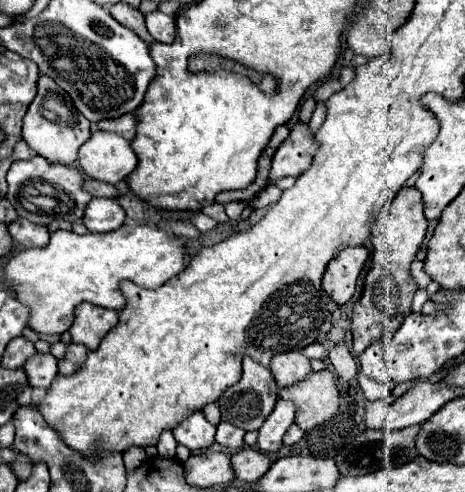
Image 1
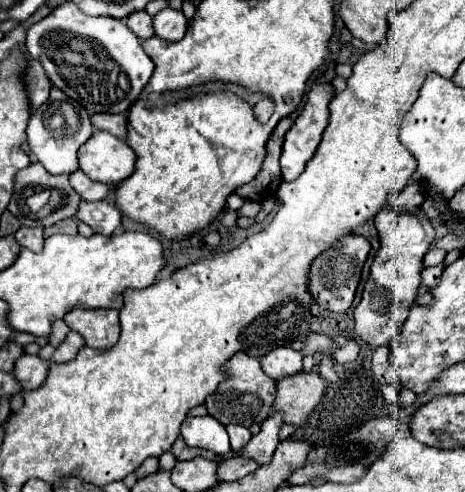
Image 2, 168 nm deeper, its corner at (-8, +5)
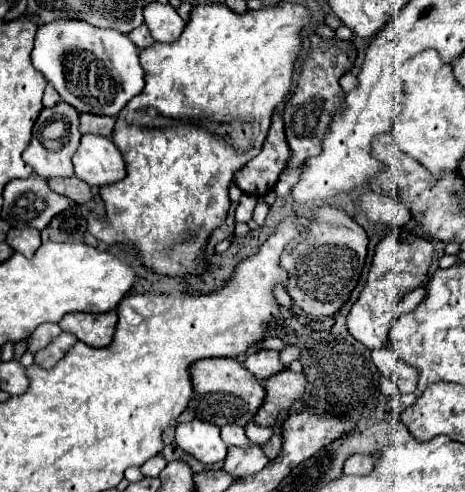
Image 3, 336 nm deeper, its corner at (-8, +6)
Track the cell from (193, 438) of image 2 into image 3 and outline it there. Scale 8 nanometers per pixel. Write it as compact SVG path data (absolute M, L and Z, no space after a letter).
M192 420L176 426L176 444L202 464L222 462L226 458L226 446L220 438L220 428L208 422Z

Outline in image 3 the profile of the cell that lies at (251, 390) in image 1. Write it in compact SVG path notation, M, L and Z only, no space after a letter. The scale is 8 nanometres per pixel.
M208 358L198 360L190 366L190 382L192 382L192 398L188 402L188 410L194 412L198 420L206 420L214 426L238 424L246 426L264 400L264 386L258 378L252 378L244 364L236 358Z

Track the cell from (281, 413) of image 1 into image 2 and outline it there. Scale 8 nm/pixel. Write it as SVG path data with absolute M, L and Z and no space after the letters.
M274 413L272 417L268 417L262 423L262 431L248 441L248 447L242 453L248 455L250 459L256 459L260 465L268 463L272 459L272 453L276 451L276 447L280 443L278 433L280 433L282 423L284 421L282 421L282 415L280 413Z

